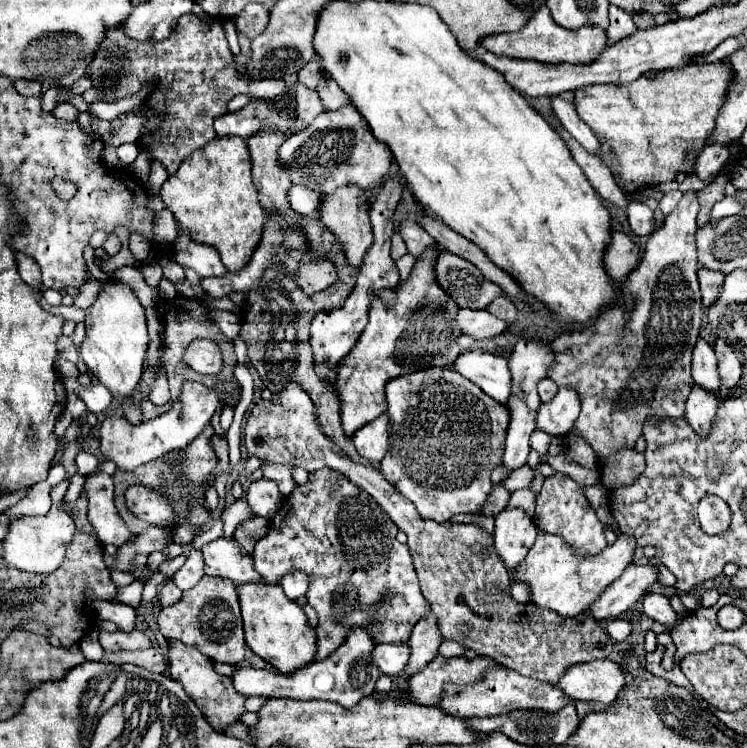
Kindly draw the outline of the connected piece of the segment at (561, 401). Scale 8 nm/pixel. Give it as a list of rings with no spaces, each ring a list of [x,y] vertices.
[[[559,388],[549,404],[541,404],[537,412],[537,428],[553,436],[565,436],[579,416],[579,396],[571,388]]]

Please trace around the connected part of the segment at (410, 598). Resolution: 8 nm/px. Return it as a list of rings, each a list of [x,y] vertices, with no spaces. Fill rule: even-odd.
[[[329,468],[311,472],[309,482],[297,486],[291,496],[283,500],[283,506],[269,524],[267,536],[255,544],[253,562],[267,584],[277,584],[293,568],[299,568],[309,576],[305,598],[319,616],[315,660],[323,660],[335,652],[343,644],[347,632],[357,626],[367,626],[377,642],[407,642],[417,620],[429,612],[429,604],[419,590],[409,546],[397,542],[397,532],[399,528],[395,528],[395,522],[371,496],[367,496],[367,492],[357,488],[347,476]],[[373,606],[381,606],[381,616],[375,626],[369,626],[367,610]]]

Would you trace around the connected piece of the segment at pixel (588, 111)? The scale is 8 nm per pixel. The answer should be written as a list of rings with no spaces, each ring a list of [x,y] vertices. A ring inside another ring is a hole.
[[[689,64],[683,68],[661,70],[653,76],[639,76],[627,86],[599,84],[583,86],[575,90],[575,110],[579,118],[593,130],[600,146],[613,150],[617,158],[617,174],[621,182],[635,186],[655,186],[671,182],[679,172],[687,172],[691,162],[699,156],[711,128],[719,104],[723,104],[723,92],[727,92],[727,64]]]

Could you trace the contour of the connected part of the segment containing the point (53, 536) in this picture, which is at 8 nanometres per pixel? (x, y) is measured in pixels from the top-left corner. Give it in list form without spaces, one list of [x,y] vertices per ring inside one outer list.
[[[53,506],[49,510],[49,514],[45,516],[29,516],[29,518],[19,518],[13,520],[13,524],[9,526],[9,534],[3,540],[5,546],[5,554],[3,554],[3,562],[25,570],[25,572],[33,572],[33,574],[49,574],[55,572],[61,562],[65,560],[65,552],[75,536],[77,528],[73,518],[63,512],[59,506]]]

